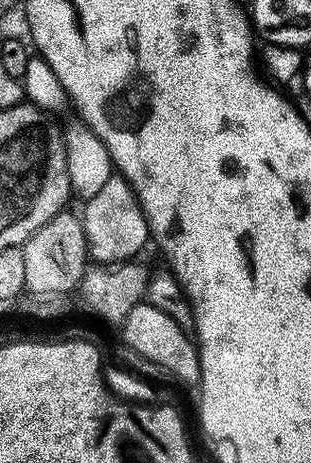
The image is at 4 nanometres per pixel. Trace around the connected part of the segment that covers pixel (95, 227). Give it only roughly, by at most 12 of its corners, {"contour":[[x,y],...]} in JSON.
{"contour":[[113,176],[82,221],[91,259],[127,263],[151,235],[131,185]]}

